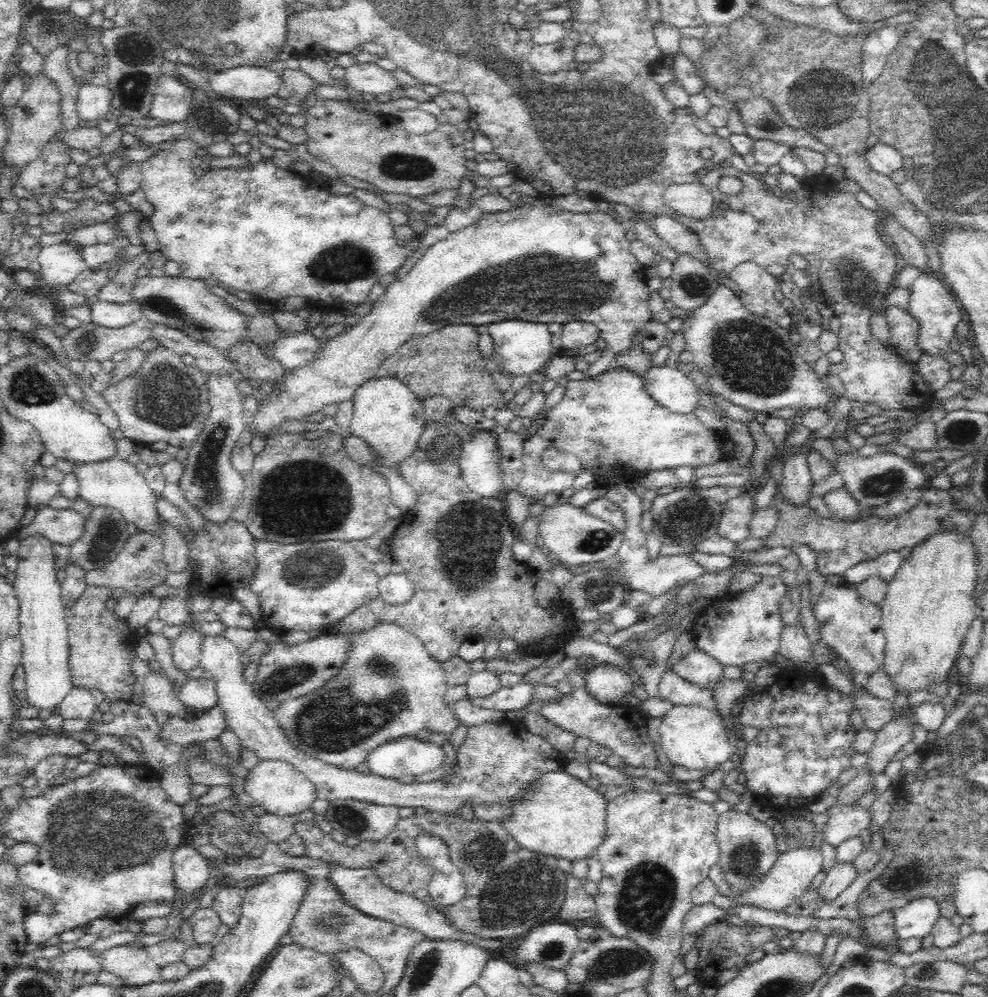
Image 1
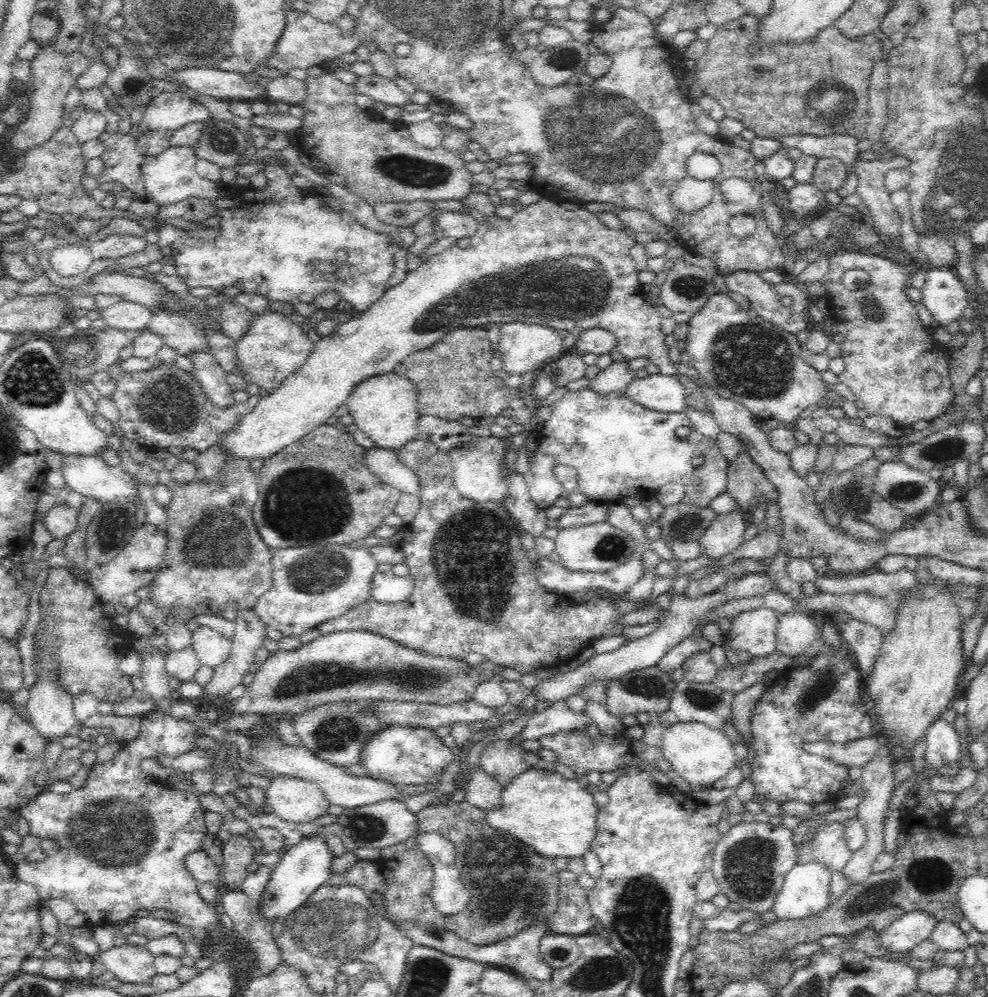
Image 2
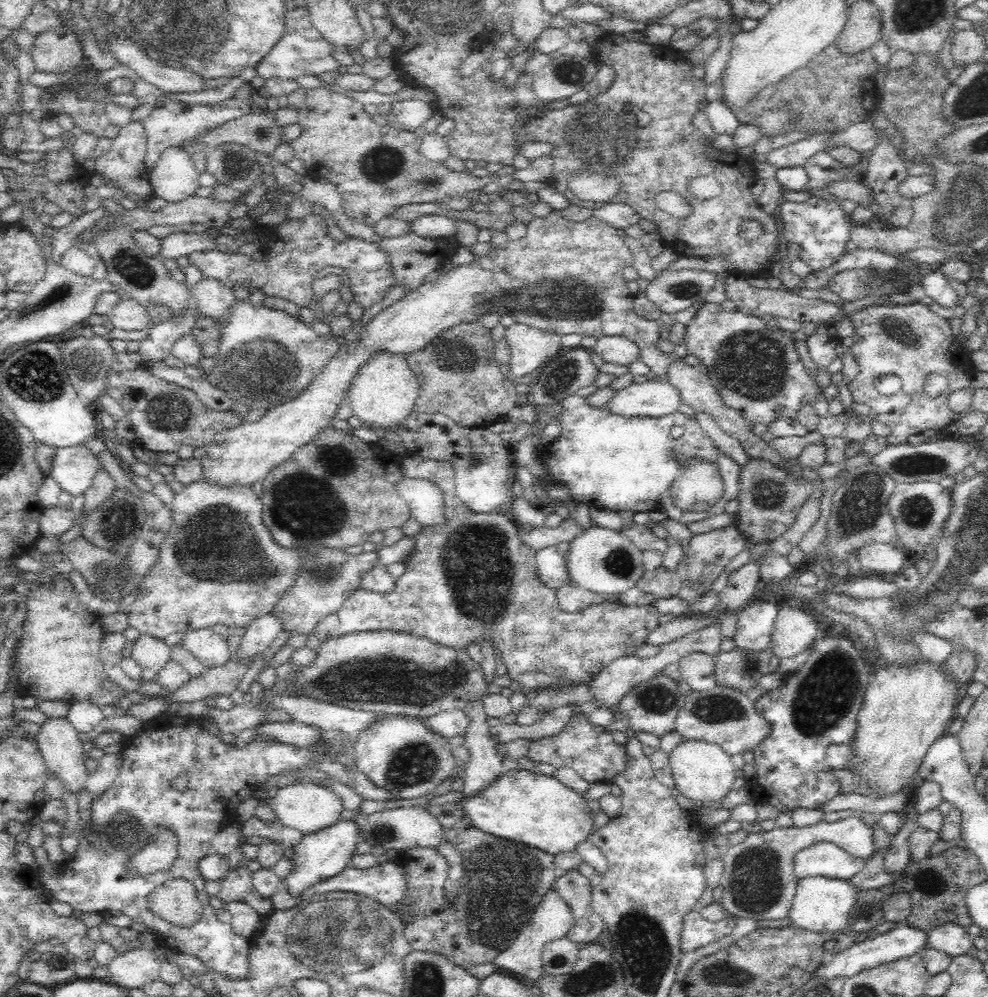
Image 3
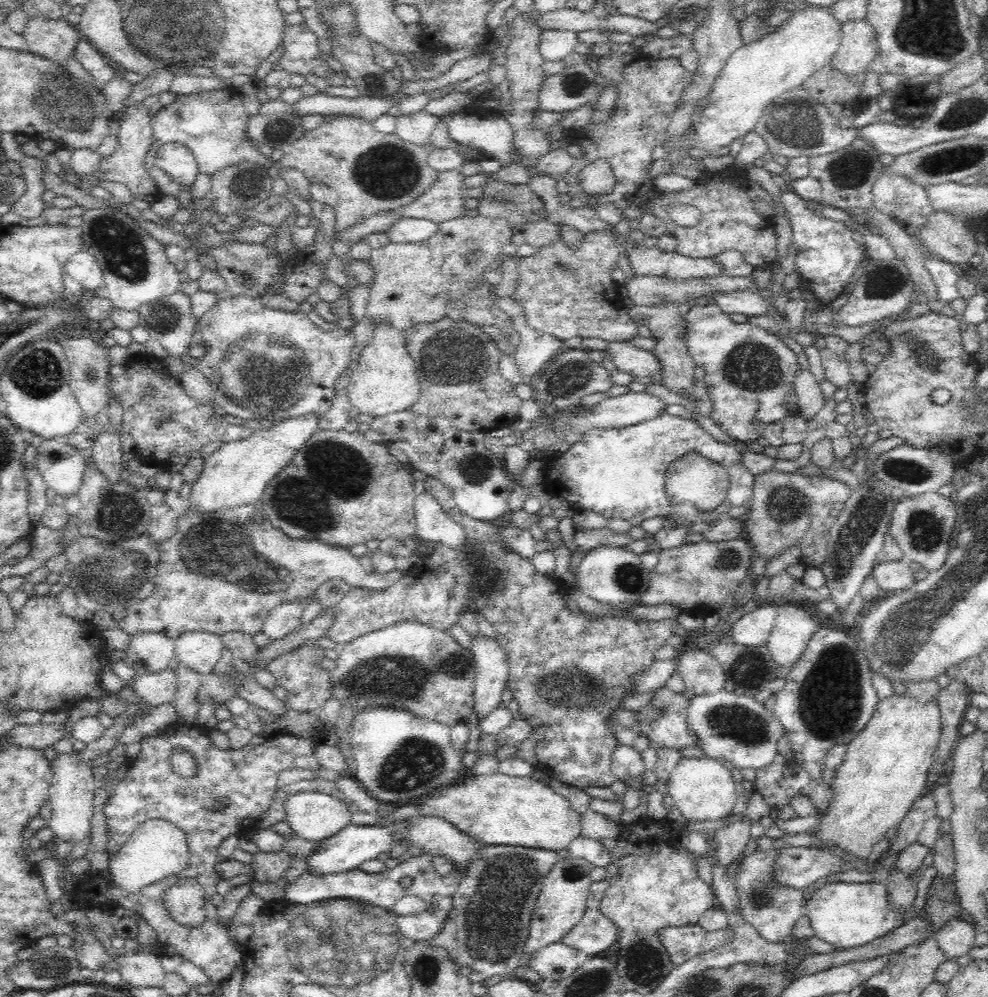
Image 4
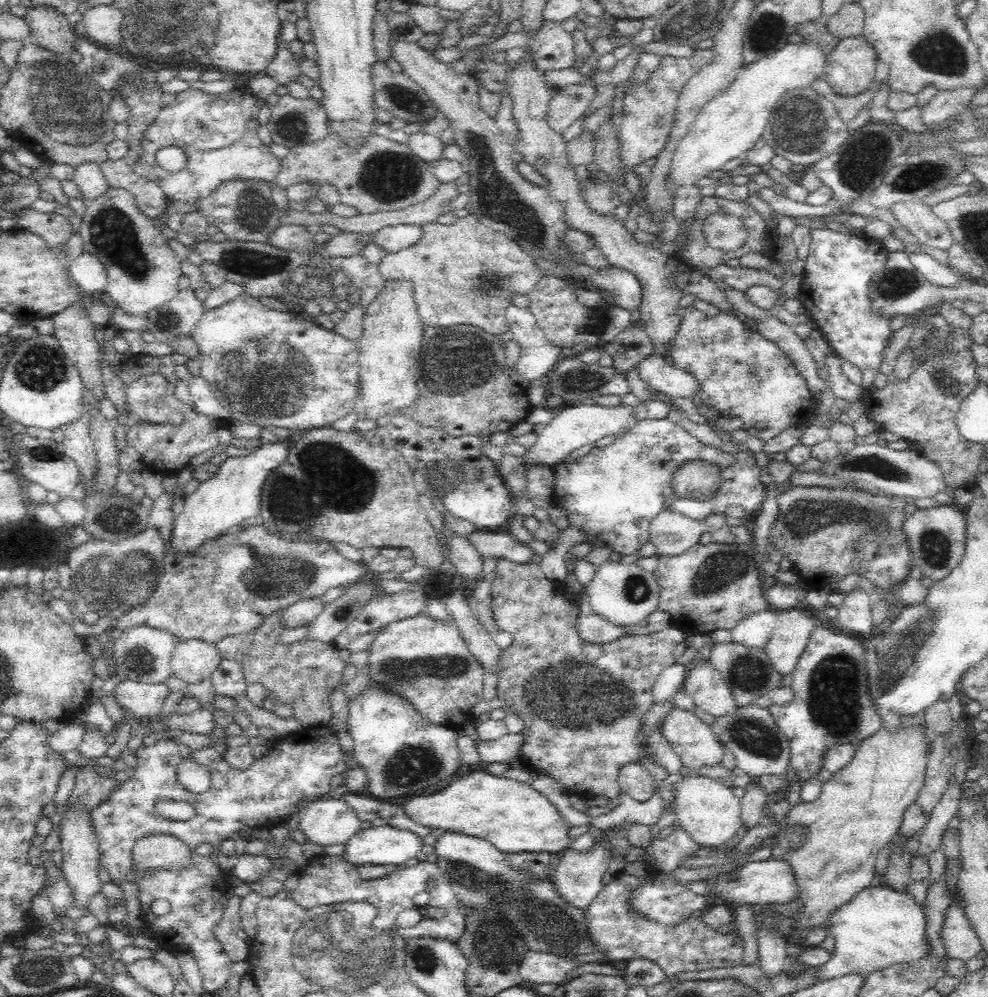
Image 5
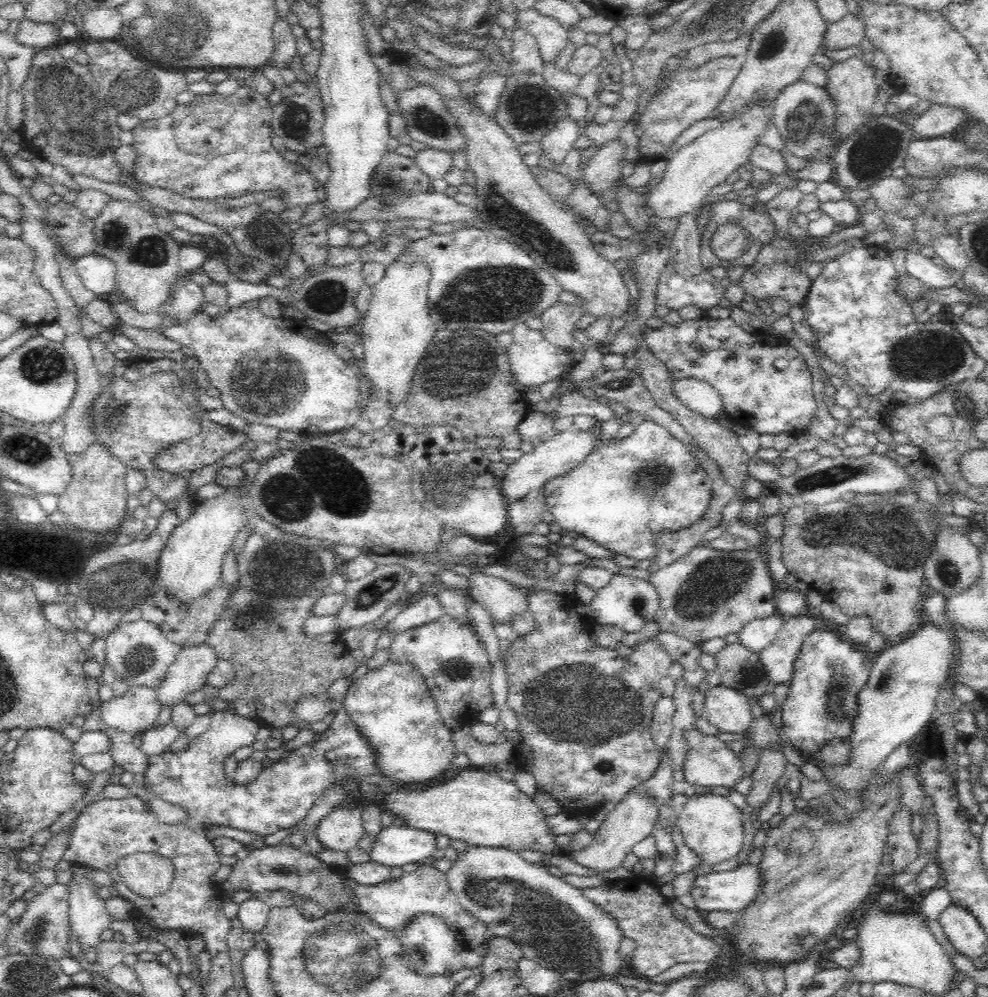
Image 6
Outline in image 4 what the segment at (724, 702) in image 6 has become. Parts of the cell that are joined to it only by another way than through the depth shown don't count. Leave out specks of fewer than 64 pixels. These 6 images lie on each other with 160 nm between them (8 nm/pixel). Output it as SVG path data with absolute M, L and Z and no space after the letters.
M690 648L682 651L676 673L695 697L710 696L726 688L726 675L707 651Z

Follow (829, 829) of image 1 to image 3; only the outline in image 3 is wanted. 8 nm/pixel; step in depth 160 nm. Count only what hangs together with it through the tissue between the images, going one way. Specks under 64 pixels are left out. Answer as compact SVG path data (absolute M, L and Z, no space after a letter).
M820 841L797 852L792 864L794 877L802 882L816 877L849 880L862 870L865 861L848 854L837 844Z

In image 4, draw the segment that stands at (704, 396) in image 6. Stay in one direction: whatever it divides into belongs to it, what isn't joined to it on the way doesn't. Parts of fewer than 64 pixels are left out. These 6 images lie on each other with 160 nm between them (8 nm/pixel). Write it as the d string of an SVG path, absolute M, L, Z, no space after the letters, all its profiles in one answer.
M626 341L609 343L606 353L614 360L615 368L631 374L637 380L646 376L654 380L654 376L663 379L660 361L654 353L630 347Z

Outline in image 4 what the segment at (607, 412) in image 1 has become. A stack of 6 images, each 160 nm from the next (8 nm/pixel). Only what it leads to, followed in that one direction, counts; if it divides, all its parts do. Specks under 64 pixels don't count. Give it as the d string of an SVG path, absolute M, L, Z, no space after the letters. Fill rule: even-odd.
M660 414L629 427L597 430L582 435L582 441L572 444L563 456L547 461L544 485L551 495L564 498L574 509L596 512L607 522L619 518L630 522L632 527L640 527L644 520L656 516L673 516L693 525L698 521L712 522L725 515L730 508L748 506L752 498L756 473L743 463L747 450L747 443L743 441L733 445L717 441L686 415L676 417ZM690 453L701 454L721 464L729 476L724 500L714 510L702 511L702 518L696 518L699 510L694 506L674 508L665 489L665 474L670 463Z

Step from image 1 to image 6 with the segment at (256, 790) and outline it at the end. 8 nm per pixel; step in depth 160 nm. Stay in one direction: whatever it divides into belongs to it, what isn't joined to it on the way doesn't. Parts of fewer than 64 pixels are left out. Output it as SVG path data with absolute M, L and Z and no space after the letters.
M337 806L318 825L317 838L326 849L350 852L358 846L365 830L361 809Z

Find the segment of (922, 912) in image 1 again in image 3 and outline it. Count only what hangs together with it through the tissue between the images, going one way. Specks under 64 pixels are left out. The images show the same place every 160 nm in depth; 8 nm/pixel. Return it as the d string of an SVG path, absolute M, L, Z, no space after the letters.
M902 924L900 927L882 935L875 935L865 941L850 946L850 948L833 953L812 974L812 979L816 981L827 981L828 979L852 978L864 971L910 956L927 944L927 932L922 931L910 924Z

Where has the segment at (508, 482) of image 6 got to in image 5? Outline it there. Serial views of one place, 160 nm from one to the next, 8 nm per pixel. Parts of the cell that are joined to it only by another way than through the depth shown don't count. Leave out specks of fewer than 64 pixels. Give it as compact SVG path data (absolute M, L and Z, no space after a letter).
M587 401L572 406L565 405L565 410L561 410L562 412L537 434L537 439L532 446L522 451L520 462L524 465L524 470L532 467L548 467L555 470L556 466L567 464L582 452L592 448L594 443L604 436L622 435L624 426L633 420L631 417L634 410L634 407L622 405L618 408L605 408Z

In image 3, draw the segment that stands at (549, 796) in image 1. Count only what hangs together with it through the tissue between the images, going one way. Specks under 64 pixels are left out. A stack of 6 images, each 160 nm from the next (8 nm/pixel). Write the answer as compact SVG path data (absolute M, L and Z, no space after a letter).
M511 769L492 780L474 796L463 796L454 805L470 819L470 824L495 837L543 850L556 855L575 850L593 832L594 816L582 794L560 783L556 776Z

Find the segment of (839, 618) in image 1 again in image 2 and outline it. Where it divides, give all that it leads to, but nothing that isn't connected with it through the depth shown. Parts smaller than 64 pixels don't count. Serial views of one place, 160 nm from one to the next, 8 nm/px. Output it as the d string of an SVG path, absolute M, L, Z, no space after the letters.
M850 620L846 624L834 624L840 628L841 639L856 660L860 674L865 677L874 669L885 640L882 634L866 622Z

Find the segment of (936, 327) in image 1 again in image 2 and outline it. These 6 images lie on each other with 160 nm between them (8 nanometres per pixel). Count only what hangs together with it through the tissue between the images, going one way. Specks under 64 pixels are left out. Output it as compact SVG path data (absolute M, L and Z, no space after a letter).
M926 269L926 283L924 283L921 290L924 306L932 312L936 322L941 326L946 326L952 320L962 321L962 312L968 304L972 302L971 291L963 284L963 282L956 276L953 270L949 269Z

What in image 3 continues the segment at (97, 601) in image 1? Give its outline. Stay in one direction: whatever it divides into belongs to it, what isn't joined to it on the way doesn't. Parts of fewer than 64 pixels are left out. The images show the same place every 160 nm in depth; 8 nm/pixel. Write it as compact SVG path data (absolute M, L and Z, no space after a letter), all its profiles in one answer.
M65 579L52 584L40 584L31 595L24 600L26 603L26 617L18 630L18 645L11 658L11 669L18 672L17 693L21 696L34 697L39 700L60 700L66 703L74 701L88 701L96 706L113 705L116 700L127 693L117 686L104 671L99 653L102 642L107 636L101 626L101 616L90 614L78 601L73 584Z

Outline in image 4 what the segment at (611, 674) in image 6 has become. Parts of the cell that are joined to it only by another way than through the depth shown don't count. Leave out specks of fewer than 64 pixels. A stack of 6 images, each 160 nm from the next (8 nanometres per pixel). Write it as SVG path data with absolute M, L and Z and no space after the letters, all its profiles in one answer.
M427 477L425 488L440 503L442 511L452 517L455 523L458 523L464 529L467 536L465 549L463 551L454 551L440 543L435 543L435 551L427 558L418 562L414 568L406 573L400 580L397 580L392 586L388 586L384 590L373 590L365 588L350 588L348 594L344 596L343 600L338 602L338 618L336 618L336 624L332 626L332 630L328 632L327 638L332 640L334 645L344 646L346 643L353 642L356 638L371 634L383 630L384 628L393 626L394 624L400 623L404 620L416 620L424 624L428 624L430 627L449 630L455 623L459 623L461 618L460 614L467 608L470 607L474 614L480 613L488 619L490 625L494 629L494 639L498 640L500 646L504 648L507 653L508 665L509 665L509 678L507 689L513 694L513 698L518 702L521 714L521 718L530 723L532 731L537 731L540 727L544 727L544 738L537 742L535 750L536 757L538 758L539 768L551 778L568 784L569 786L575 786L578 789L585 790L591 786L598 786L598 788L610 788L616 781L616 777L613 775L611 769L611 760L616 754L616 750L620 748L620 743L617 740L617 736L613 730L616 730L617 725L611 722L612 715L616 711L621 711L622 701L628 695L637 695L636 691L636 678L643 672L648 672L654 664L656 664L656 652L669 644L669 640L672 640L674 630L677 627L678 621L676 619L663 620L663 622L640 622L638 624L633 618L596 618L592 619L592 624L587 626L585 618L572 613L572 610L568 608L567 596L562 594L562 590L558 588L556 580L552 577L540 574L533 562L530 559L512 554L512 552L506 550L506 547L500 543L500 537L498 537L499 528L492 525L490 522L477 521L460 512L460 509L456 506L455 500L453 499L452 492L450 492L440 481L434 479L434 477Z

